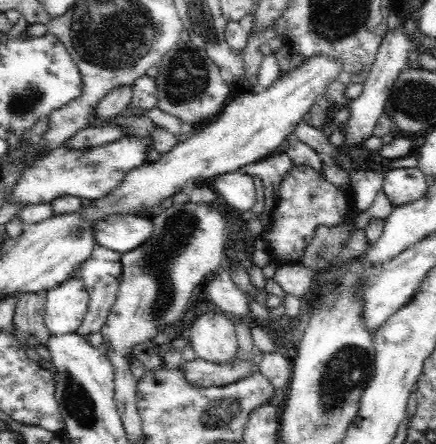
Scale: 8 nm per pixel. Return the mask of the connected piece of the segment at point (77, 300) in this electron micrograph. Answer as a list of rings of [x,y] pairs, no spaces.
[[[80,276],[70,277],[59,283],[59,286],[46,290],[44,321],[48,331],[55,335],[75,332],[81,325],[88,311],[89,296],[85,282]]]

